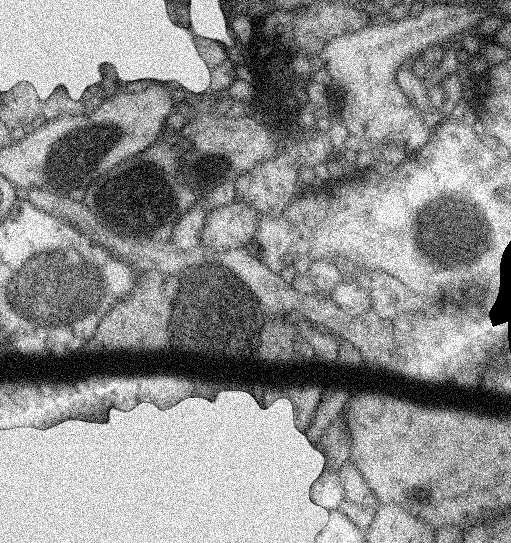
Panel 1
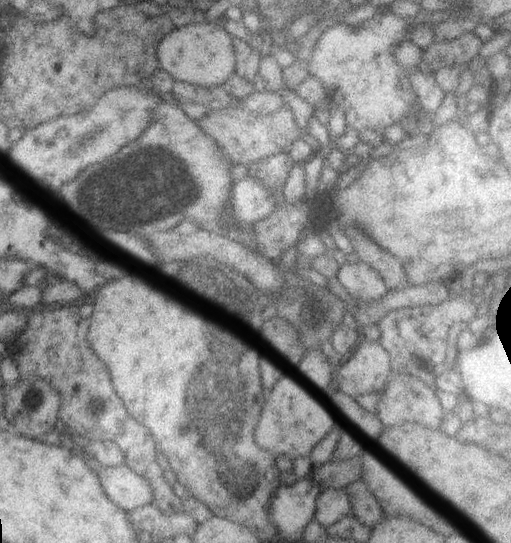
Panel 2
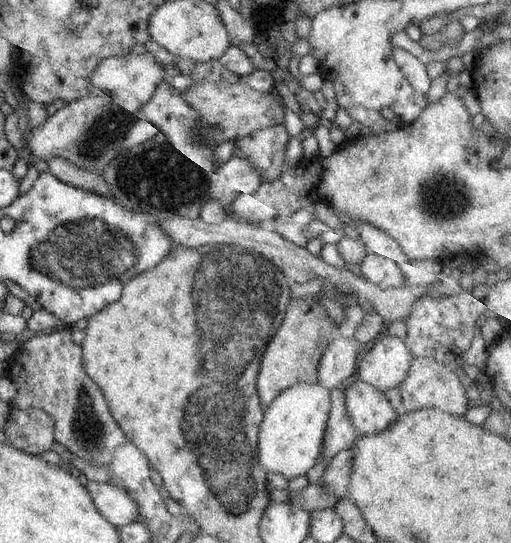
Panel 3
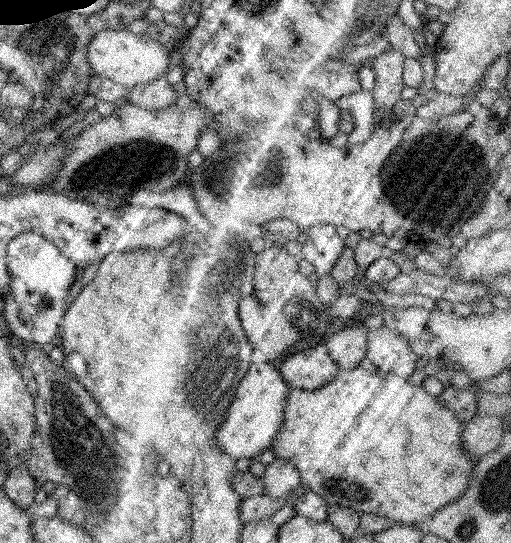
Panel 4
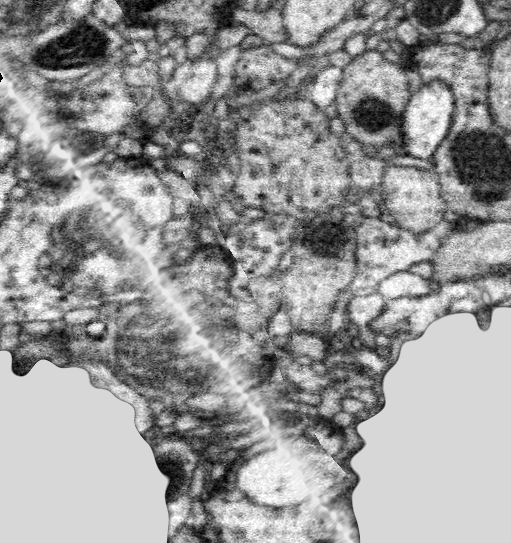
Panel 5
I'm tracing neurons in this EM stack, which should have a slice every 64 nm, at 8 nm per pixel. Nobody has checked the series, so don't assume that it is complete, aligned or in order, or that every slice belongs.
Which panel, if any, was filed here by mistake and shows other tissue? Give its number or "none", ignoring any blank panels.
5

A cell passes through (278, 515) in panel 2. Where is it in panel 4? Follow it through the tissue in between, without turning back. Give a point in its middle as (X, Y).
(258, 541)

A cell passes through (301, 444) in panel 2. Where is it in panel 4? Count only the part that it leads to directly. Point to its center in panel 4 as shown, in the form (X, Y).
(256, 415)

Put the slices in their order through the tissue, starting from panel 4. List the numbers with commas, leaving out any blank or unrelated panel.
4, 1, 3, 2

